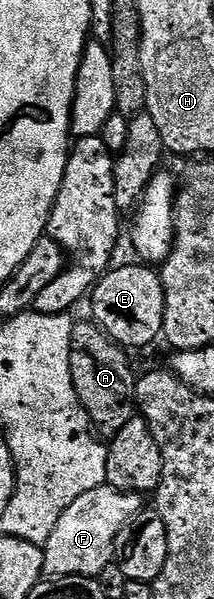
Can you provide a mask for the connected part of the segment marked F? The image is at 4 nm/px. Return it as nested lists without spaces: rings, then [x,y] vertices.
[[[108,485],[83,493],[83,497],[74,501],[71,509],[59,517],[59,525],[55,525],[51,537],[43,545],[45,575],[59,579],[68,575],[100,576],[100,571],[107,570],[112,559],[114,562],[123,532],[142,514],[141,499],[140,494],[116,491]]]

